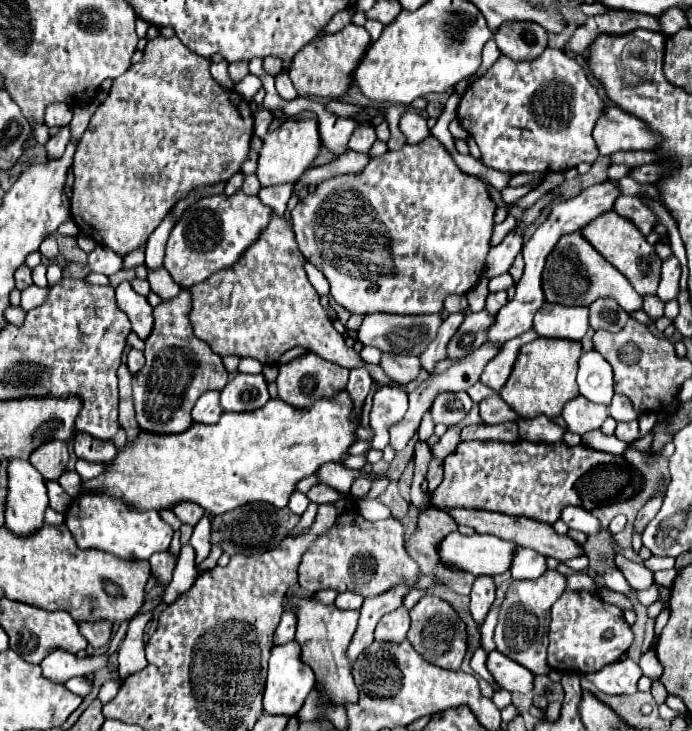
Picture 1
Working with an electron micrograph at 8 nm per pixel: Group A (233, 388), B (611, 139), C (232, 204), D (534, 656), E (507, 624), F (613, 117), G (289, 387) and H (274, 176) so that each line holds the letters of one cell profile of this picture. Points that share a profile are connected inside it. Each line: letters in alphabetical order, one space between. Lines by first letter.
A
B F
C
D E
G
H

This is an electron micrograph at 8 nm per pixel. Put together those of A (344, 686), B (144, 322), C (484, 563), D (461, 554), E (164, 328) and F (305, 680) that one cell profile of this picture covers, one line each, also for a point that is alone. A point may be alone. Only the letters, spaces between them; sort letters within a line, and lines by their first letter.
A
B
C D
E
F

